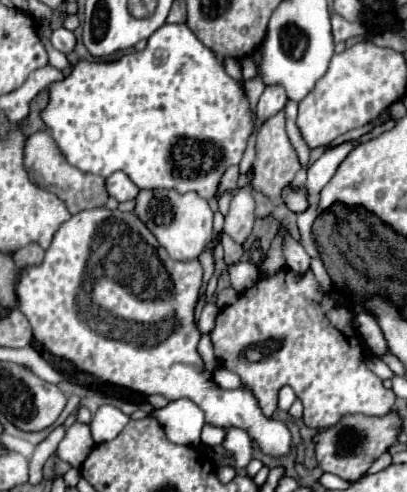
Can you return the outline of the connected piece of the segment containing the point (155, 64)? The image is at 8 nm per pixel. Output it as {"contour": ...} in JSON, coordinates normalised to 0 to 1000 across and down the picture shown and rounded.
{"contour":[[[400,49],[381,69],[366,73],[356,102],[312,110],[287,126],[268,126],[268,130],[263,126],[194,126],[194,130],[184,130],[174,150],[160,154],[160,163],[120,175],[120,215],[106,228],[106,248],[115,252],[130,285],[140,289],[140,297],[150,301],[150,309],[160,313],[170,333],[179,333],[184,341],[194,341],[204,350],[224,350],[224,354],[243,354],[243,358],[263,362],[278,350],[302,346],[346,386],[386,386],[386,382],[425,386],[430,382],[440,394],[474,386],[499,402],[514,402],[528,394],[548,350],[568,333],[587,333],[587,325],[602,309],[607,285],[627,260],[627,244],[617,236],[612,203],[607,203],[597,179],[568,154],[558,154],[553,138],[538,130],[528,110],[518,102],[509,102],[509,93],[499,93],[479,77],[479,69],[459,57],[459,49]]]}

